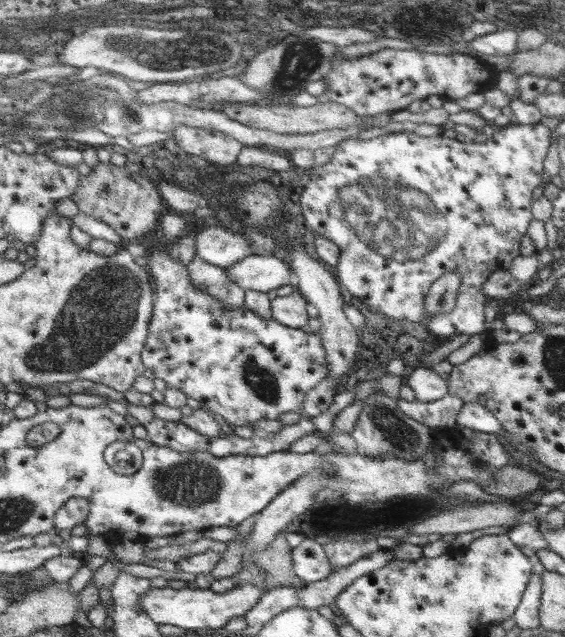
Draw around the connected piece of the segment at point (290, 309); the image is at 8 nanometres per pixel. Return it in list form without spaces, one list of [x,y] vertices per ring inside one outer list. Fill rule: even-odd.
[[[297,289],[290,296],[280,296],[273,300],[274,319],[286,326],[308,330],[310,324],[310,314],[308,314],[308,304],[311,304]]]

